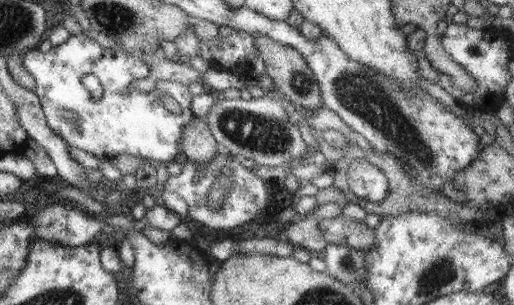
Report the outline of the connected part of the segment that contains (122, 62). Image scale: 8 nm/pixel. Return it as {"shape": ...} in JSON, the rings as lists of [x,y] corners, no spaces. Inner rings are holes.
{"shape":[[[83,33],[71,35],[64,43],[57,46],[45,46],[26,51],[22,55],[23,67],[34,77],[43,113],[48,120],[49,127],[60,135],[69,146],[81,148],[100,159],[113,159],[118,154],[130,154],[140,158],[149,159],[157,164],[170,164],[180,154],[181,138],[184,127],[193,119],[190,109],[193,95],[188,87],[178,81],[157,80],[157,91],[133,90],[131,82],[136,79],[145,79],[151,73],[147,62],[140,57],[127,55],[120,49],[104,48]],[[94,74],[101,82],[103,95],[99,100],[92,99],[92,94],[82,85],[82,76]],[[159,94],[172,95],[182,109],[181,114],[174,114],[166,109],[160,102]],[[63,110],[72,110],[77,123],[65,119]]]}

